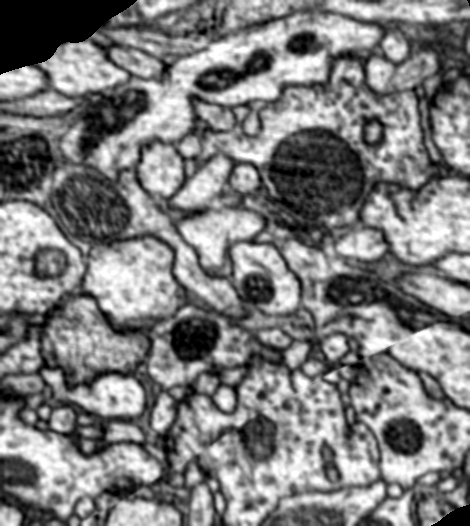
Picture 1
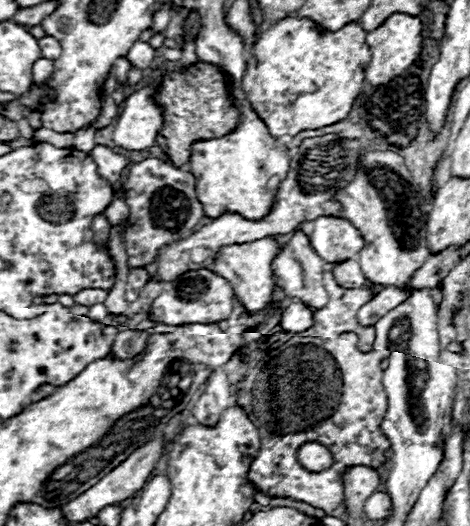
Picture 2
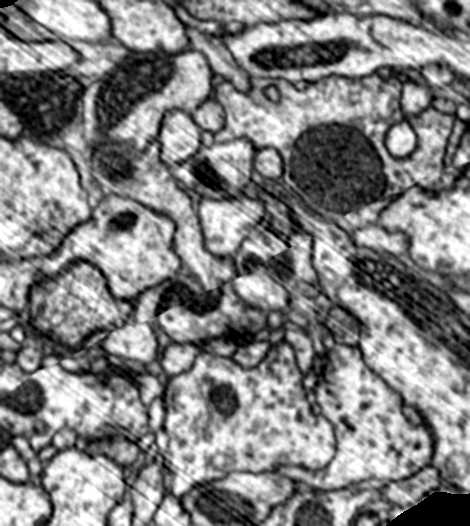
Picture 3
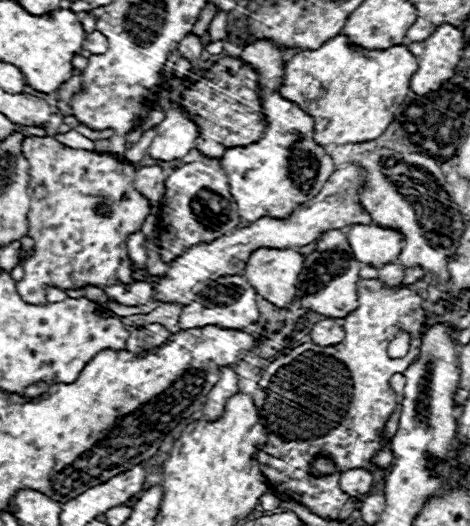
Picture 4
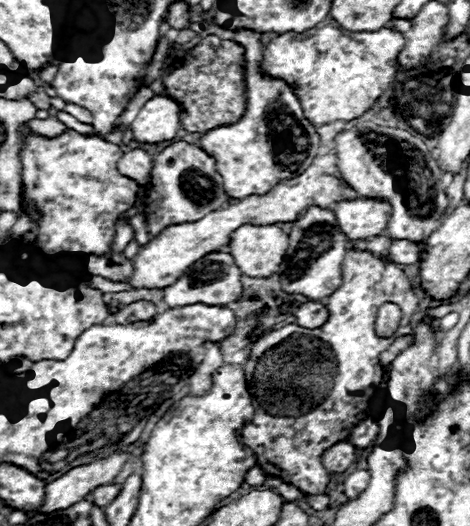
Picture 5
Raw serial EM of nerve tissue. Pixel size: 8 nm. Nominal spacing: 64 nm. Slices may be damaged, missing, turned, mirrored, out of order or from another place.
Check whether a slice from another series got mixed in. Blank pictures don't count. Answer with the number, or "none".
none

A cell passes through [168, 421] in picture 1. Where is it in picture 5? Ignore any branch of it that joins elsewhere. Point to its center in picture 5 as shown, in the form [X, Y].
[137, 164]

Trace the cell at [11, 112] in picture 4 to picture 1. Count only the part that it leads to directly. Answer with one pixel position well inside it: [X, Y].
[202, 516]

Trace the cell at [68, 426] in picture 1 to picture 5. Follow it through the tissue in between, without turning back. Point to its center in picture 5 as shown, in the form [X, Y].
[178, 18]

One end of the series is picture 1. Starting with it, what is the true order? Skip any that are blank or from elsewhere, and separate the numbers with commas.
1, 2, 3, 4, 5

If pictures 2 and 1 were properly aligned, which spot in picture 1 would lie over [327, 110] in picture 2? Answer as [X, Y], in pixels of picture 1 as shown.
[41, 228]

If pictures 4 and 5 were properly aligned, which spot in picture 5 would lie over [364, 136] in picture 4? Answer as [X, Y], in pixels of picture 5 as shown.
[353, 116]

